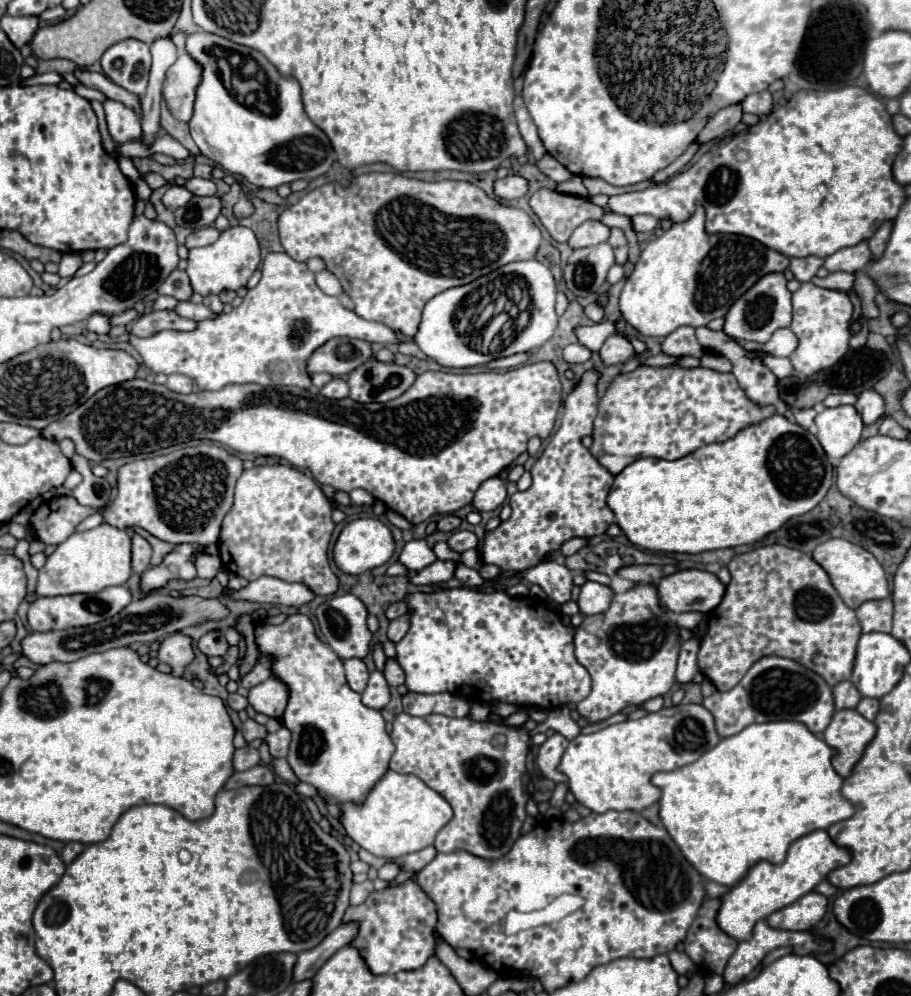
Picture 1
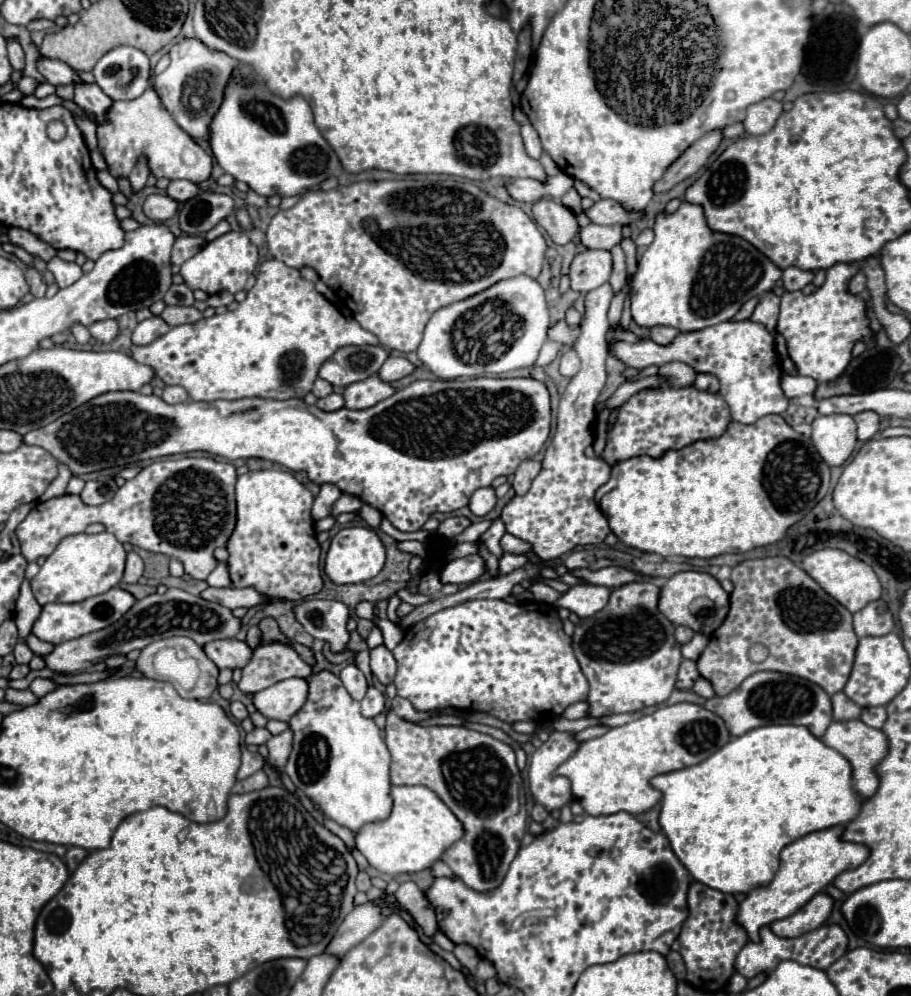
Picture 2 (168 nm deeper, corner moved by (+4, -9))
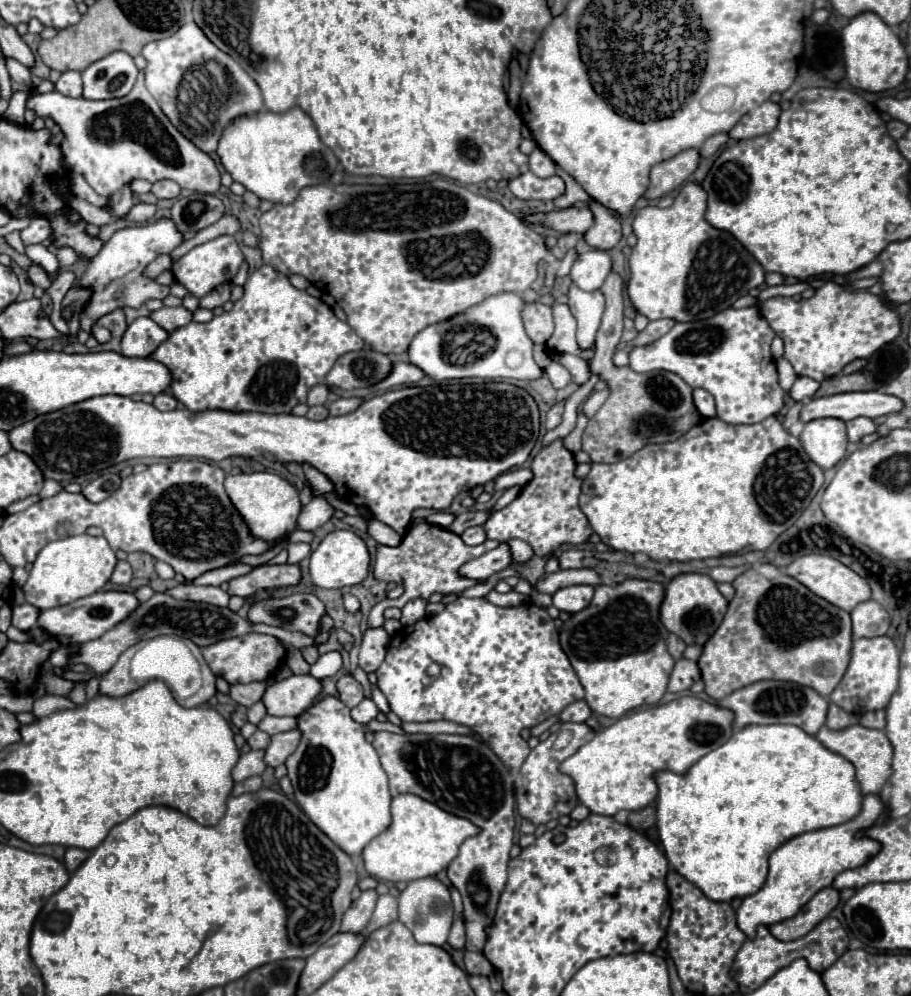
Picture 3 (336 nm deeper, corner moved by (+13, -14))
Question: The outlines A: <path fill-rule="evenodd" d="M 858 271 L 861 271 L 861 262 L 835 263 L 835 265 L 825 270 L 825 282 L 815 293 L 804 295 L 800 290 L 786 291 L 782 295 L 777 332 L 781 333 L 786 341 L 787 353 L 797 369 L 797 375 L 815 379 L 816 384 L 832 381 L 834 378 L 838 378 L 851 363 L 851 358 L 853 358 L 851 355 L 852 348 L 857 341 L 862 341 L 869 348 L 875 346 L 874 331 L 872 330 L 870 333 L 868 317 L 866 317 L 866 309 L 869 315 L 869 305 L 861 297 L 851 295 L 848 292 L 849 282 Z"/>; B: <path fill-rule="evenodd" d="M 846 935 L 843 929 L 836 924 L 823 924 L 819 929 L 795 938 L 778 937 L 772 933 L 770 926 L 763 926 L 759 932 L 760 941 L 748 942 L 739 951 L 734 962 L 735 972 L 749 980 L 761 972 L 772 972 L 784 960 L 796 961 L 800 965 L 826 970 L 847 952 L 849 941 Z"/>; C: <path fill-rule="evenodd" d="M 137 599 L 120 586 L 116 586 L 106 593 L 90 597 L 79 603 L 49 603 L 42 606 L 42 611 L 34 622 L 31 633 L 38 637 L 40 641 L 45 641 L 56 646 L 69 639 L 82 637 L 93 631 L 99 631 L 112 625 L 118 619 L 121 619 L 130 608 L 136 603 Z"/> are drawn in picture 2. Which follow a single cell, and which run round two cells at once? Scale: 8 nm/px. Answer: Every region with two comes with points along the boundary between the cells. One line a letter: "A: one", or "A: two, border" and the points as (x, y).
A: one
B: one
C: one

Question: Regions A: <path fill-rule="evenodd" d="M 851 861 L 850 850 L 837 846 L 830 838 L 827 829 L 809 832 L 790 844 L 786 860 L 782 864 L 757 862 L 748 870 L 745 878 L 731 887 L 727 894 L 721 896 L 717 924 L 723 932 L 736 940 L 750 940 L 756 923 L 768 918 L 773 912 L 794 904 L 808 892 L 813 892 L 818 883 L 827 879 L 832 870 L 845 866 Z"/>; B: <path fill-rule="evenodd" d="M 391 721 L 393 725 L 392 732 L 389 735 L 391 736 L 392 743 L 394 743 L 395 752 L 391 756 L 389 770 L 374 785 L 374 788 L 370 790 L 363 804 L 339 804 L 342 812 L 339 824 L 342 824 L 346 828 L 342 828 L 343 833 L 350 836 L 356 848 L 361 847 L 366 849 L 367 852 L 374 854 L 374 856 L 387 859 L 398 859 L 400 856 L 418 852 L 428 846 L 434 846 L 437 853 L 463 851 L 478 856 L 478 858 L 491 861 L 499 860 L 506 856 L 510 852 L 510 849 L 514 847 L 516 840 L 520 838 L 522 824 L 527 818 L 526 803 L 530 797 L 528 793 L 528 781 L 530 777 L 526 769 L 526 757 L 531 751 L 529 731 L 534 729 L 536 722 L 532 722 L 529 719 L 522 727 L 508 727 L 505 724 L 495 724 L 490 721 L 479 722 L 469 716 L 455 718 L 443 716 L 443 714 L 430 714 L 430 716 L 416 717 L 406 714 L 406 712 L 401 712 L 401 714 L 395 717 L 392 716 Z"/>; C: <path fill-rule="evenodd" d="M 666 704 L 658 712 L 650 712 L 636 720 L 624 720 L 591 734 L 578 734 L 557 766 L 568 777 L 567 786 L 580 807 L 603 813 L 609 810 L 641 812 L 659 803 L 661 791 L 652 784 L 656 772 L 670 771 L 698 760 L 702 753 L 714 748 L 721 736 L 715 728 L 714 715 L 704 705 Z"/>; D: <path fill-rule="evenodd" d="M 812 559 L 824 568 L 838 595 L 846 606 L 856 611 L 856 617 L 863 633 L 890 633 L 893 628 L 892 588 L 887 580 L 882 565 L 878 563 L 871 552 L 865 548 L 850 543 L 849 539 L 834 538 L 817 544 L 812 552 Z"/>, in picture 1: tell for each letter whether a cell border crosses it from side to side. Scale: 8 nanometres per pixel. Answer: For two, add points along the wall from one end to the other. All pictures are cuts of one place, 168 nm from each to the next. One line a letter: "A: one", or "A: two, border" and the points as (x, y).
A: one
B: two, border (389, 770), (417, 775), (435, 789), (451, 807), (452, 817), (437, 832), (433, 845)
C: one
D: two, border (890, 597), (868, 599), (856, 610)

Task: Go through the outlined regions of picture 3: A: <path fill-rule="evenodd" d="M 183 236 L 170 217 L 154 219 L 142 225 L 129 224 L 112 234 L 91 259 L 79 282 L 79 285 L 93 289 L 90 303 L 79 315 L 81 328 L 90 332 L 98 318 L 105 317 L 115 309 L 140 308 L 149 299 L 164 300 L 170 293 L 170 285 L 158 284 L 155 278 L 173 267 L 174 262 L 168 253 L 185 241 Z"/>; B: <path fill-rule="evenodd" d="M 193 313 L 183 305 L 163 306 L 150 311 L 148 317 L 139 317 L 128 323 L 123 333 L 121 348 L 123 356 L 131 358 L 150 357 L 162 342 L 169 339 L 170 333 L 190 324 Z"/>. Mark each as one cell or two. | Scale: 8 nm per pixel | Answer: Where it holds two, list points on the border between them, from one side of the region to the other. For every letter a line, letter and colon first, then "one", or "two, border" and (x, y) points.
A: two, border (167, 254), (157, 255), (144, 268), (143, 273), (147, 277), (154, 279)
B: two, border (147, 317), (150, 317), (169, 333)

